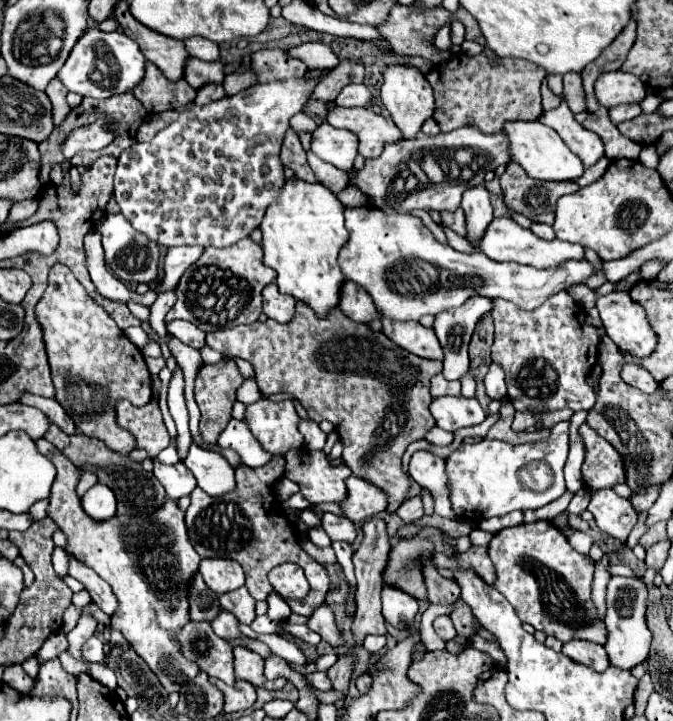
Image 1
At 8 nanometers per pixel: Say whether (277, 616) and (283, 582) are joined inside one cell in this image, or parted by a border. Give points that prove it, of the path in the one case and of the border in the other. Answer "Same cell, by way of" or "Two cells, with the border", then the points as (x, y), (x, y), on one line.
Two cells, with the border (273, 589), (276, 590), (276, 592), (279, 592), (287, 600)

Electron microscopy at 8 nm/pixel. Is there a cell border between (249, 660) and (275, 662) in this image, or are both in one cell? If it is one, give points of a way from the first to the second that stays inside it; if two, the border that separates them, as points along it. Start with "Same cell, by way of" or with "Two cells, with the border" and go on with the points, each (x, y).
Two cells, with the border (264, 658), (265, 677), (270, 680), (275, 680), (279, 677), (284, 677), (289, 682), (289, 685)

